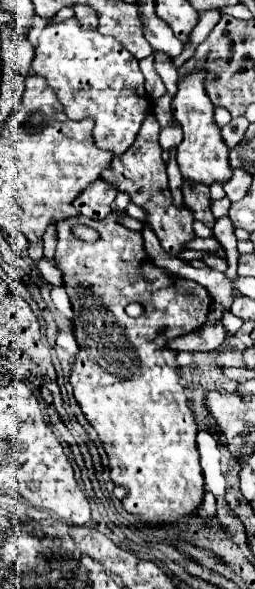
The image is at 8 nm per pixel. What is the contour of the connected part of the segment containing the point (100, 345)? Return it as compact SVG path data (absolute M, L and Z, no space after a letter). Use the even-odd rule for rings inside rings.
M113 211L101 221L77 215L57 223L59 241L55 261L63 273L63 285L73 307L73 331L79 343L79 353L73 363L69 383L77 403L81 405L81 411L99 433L99 439L109 455L113 483L117 487L127 487L127 495L121 499L123 507L129 513L145 517L147 523L171 523L173 519L197 509L205 493L205 483L197 451L197 423L193 419L185 387L179 383L181 375L177 365L177 351L169 349L167 343L169 339L191 333L193 329L205 325L213 299L203 285L171 277L161 267L157 267L145 251L141 233L121 225L117 215L119 213ZM75 223L97 229L101 239L97 243L83 243L75 239L71 235L71 227ZM133 301L145 307L145 315L139 319L131 319L125 313L125 307ZM163 327L167 329L165 339L163 335L157 335L157 331Z

